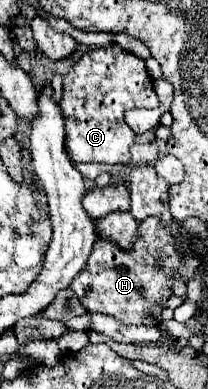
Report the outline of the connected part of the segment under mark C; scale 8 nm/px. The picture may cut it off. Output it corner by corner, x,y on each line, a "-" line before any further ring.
116,43
110,47
96,47
80,57
80,61
64,75
64,89
62,89
62,111
66,117
66,151
74,163
130,163
130,147
138,143
140,135
136,135
128,123
124,121
124,113
136,107
156,107
160,103
154,87
152,77
146,73
146,65
134,53
120,49

